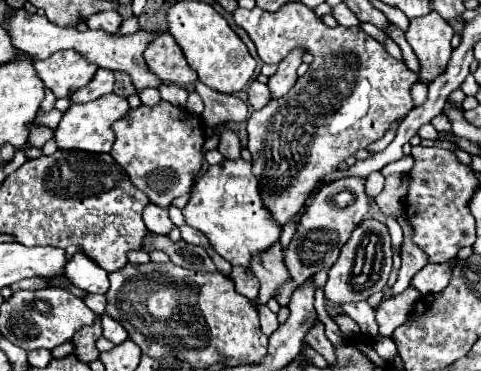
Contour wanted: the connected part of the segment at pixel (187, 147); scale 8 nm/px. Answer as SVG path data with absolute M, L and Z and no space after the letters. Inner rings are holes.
M162 101L156 107L138 107L116 123L116 141L110 155L122 165L130 181L146 193L150 203L168 207L178 195L190 193L194 175L202 167L204 123L184 109Z

